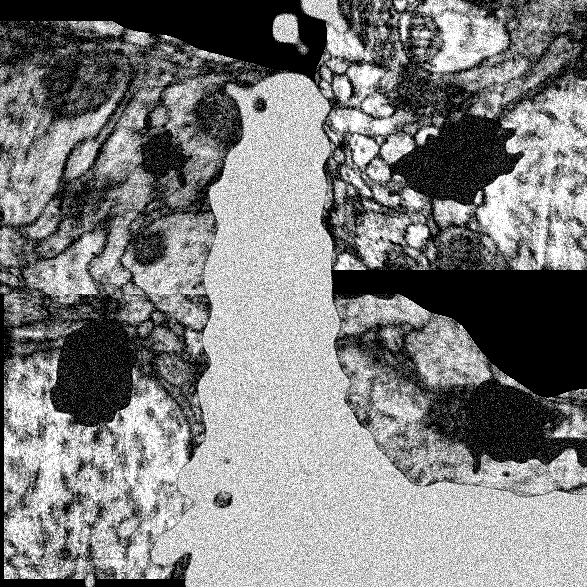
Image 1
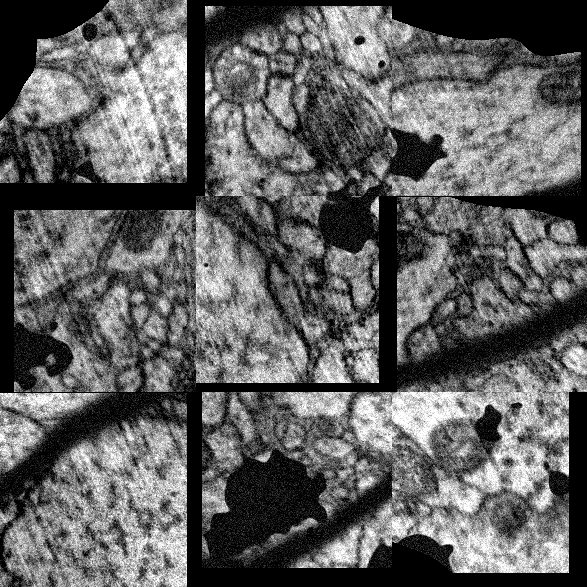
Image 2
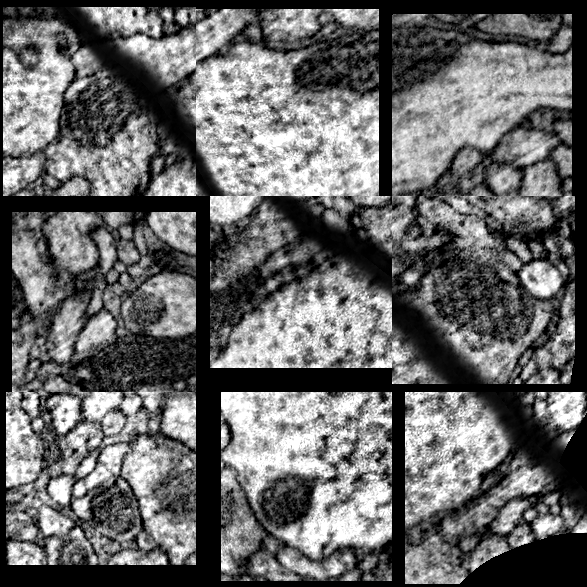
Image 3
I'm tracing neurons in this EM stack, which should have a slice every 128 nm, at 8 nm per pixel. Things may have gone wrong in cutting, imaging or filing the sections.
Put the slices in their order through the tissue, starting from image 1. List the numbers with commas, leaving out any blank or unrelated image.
1, 3, 2

